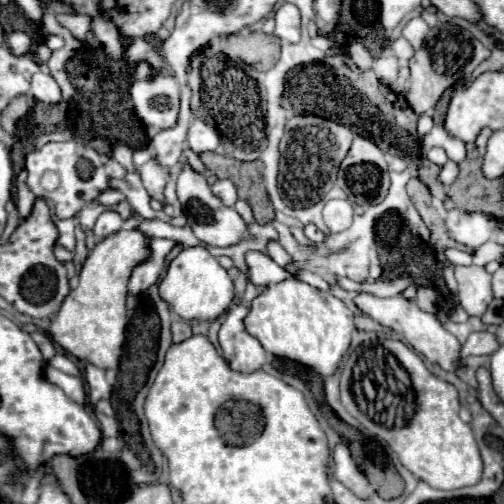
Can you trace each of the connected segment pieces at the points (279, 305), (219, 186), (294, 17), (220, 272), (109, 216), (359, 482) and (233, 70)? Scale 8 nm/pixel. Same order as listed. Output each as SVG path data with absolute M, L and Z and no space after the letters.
M296 278L268 286L252 302L244 324L246 330L260 340L266 352L300 362L320 376L332 376L336 372L338 362L350 346L352 332L356 330L354 314L342 300Z
M216 180L212 184L212 192L226 204L226 206L234 206L238 196L236 196L236 186L230 180Z
M282 4L276 10L276 28L274 34L282 40L282 42L290 42L296 44L300 40L300 12L294 4Z
M204 246L182 248L182 252L168 266L168 272L158 288L160 298L186 322L192 322L194 318L204 322L216 322L234 300L234 284L228 272Z
M106 210L106 212L100 214L100 218L96 220L92 232L94 232L96 240L100 240L100 238L106 238L106 236L118 232L122 226L124 226L124 220L120 218L120 214L114 212L114 210Z
M344 442L334 448L332 458L334 458L334 478L338 482L342 482L344 486L348 486L354 494L364 496L368 492L370 484L364 478L364 474L356 468L356 464L354 464L354 460L350 456L350 450L348 450L348 446Z
M202 48L190 60L188 86L192 90L190 106L194 116L202 118L208 126L214 126L222 138L224 154L236 160L252 162L266 148L266 122L264 122L264 98L258 90L258 80L250 72L230 60L216 48Z

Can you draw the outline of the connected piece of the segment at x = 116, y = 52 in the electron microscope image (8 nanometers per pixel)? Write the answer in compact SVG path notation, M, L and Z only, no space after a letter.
M98 14L94 18L94 36L102 42L104 50L112 58L122 58L122 44L120 44L120 34L114 22L106 14Z

